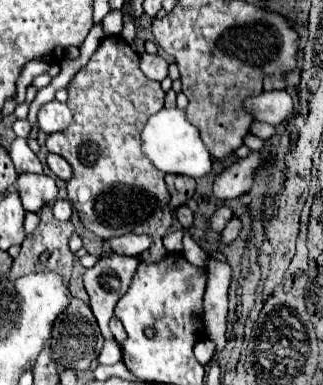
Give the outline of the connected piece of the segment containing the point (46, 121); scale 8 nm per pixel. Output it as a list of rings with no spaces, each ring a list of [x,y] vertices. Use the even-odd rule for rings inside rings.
[[[53,100],[53,102],[47,102],[41,106],[37,120],[39,120],[39,128],[45,134],[53,134],[53,132],[61,132],[63,128],[67,128],[71,122],[71,116],[73,116],[73,112],[69,110],[67,104]]]

